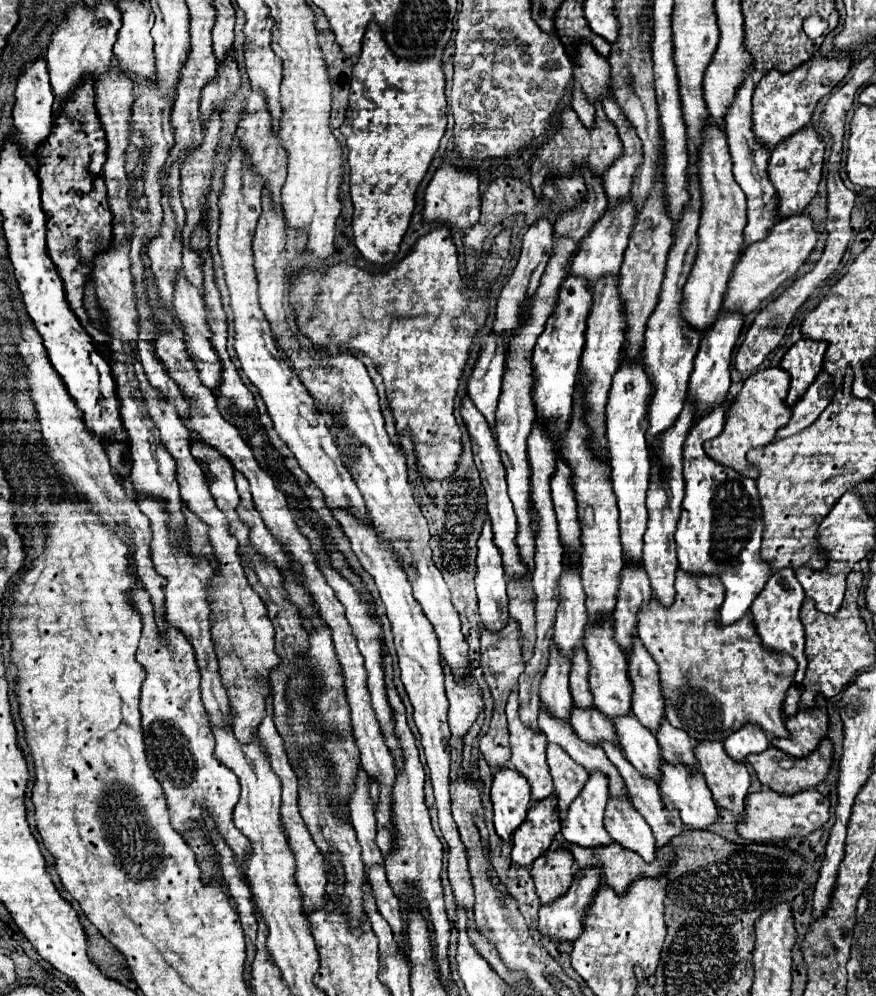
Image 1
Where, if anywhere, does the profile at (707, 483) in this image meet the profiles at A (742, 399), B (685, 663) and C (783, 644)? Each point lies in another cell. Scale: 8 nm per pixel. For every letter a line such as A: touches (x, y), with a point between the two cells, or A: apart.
A: touches (715, 437)
B: touches (723, 595)
C: touches (761, 591)

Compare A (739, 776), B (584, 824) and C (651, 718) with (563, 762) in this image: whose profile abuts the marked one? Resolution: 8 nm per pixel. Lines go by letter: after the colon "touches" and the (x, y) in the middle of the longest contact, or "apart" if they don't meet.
A: apart
B: touches (576, 796)
C: apart

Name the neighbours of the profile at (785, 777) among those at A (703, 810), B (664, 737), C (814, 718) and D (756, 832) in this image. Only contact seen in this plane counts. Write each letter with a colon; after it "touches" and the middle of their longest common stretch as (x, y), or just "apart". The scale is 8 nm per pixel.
A: apart
B: apart
C: touches (811, 751)
D: touches (787, 793)

